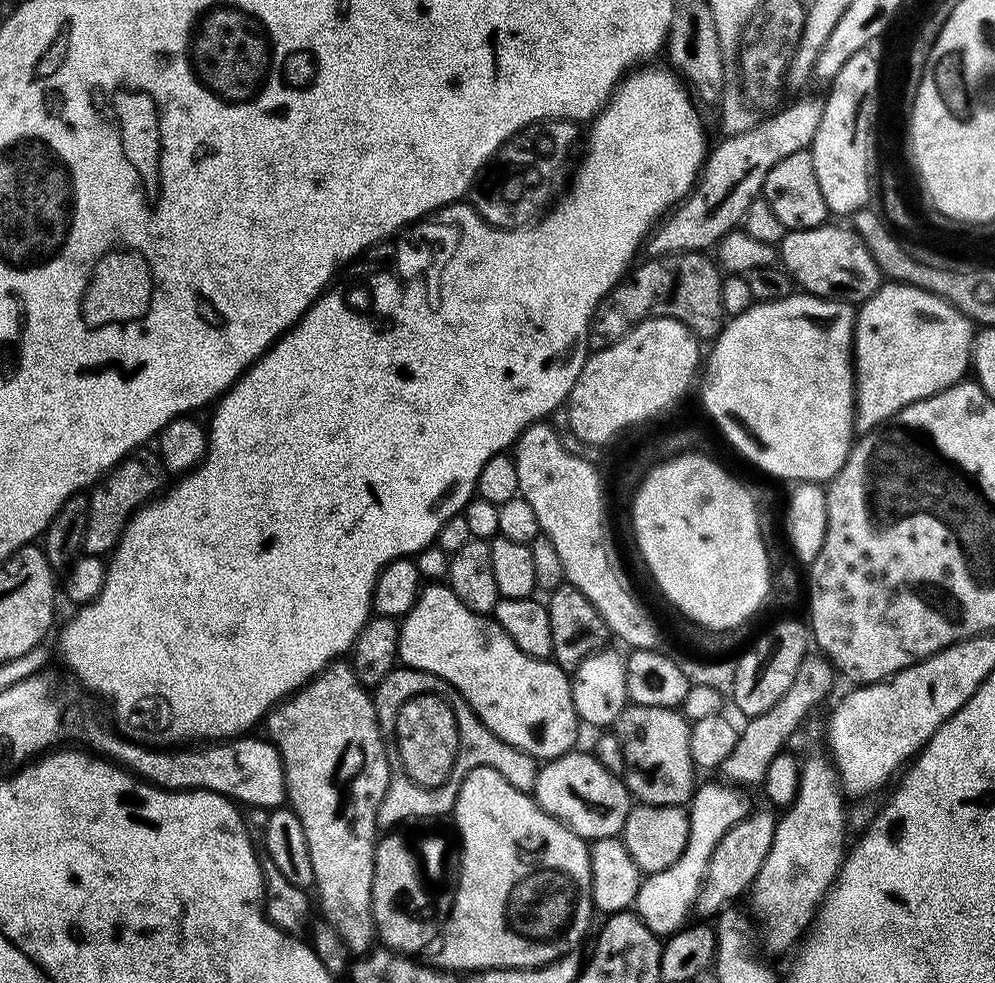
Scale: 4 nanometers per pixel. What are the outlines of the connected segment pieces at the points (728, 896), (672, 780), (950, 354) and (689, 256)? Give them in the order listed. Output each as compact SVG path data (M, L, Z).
M749 811L737 824L730 826L726 834L714 846L710 854L708 869L704 875L704 885L696 899L695 911L704 916L715 917L725 911L740 895L747 893L756 881L758 870L762 870L762 862L766 862L766 854L770 850L770 842L774 842L774 830L778 819L777 813Z
M629 703L614 725L622 746L624 770L622 779L629 793L639 803L654 806L687 805L697 787L698 769L690 758L692 725L683 711L662 706Z
M895 282L881 283L879 290L869 300L863 301L856 312L856 331L852 341L854 375L856 378L856 428L864 434L879 429L887 424L892 417L899 414L906 406L910 406L919 400L924 400L927 396L933 396L935 392L946 390L951 384L961 383L967 377L964 375L969 375L970 372L972 344L976 340L976 334L977 329L974 327L973 321L962 315L954 306L950 306L950 302L946 302L926 290L918 290L909 284L898 284Z
M669 252L666 256L652 256L645 264L637 263L625 275L620 283L608 291L600 301L596 313L592 315L592 325L588 327L588 347L592 352L606 346L614 346L632 328L637 328L644 320L652 316L665 316L682 322L687 328L701 338L715 338L726 323L726 313L722 306L722 272L717 261L704 252Z

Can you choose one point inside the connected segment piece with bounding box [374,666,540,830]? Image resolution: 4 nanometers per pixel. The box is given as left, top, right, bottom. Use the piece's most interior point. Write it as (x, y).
(479, 747)

